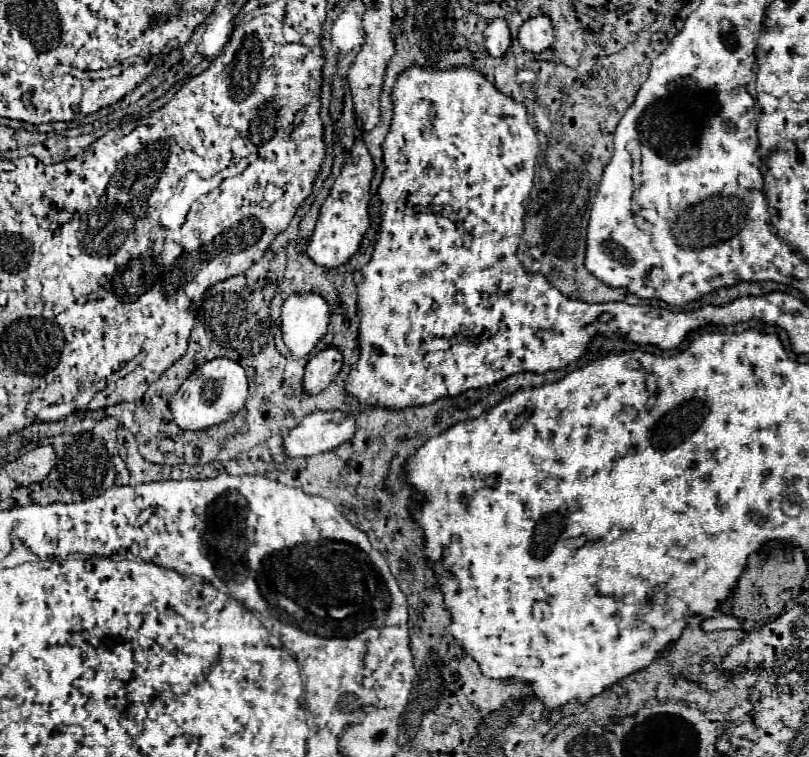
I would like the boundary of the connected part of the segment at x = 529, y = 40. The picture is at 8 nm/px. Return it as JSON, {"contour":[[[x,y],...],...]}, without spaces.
{"contour":[[[540,15],[524,21],[518,33],[518,41],[526,51],[532,51],[532,53],[550,49],[554,43],[554,27],[550,19],[546,15]]]}

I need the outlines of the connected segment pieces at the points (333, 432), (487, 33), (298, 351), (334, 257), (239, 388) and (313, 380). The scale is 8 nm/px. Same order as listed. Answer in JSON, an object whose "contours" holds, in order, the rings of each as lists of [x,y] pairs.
{"contours":[[[[318,411],[284,435],[284,455],[310,457],[346,443],[356,431],[354,417],[342,411]]],[[[492,19],[484,29],[484,47],[492,57],[502,57],[510,47],[510,31],[504,19]]],[[[294,293],[286,297],[280,313],[280,329],[288,351],[294,357],[306,357],[324,337],[328,317],[328,305],[316,293]]],[[[362,137],[354,141],[350,157],[346,159],[340,175],[336,177],[330,195],[320,207],[320,215],[314,227],[314,233],[308,243],[308,257],[322,267],[340,267],[346,263],[360,247],[360,241],[368,229],[368,195],[370,195],[370,181],[374,175],[374,163],[366,149]]],[[[214,359],[214,361],[206,361],[206,365],[200,365],[180,385],[178,393],[170,401],[170,409],[174,411],[172,415],[180,429],[200,431],[232,419],[244,407],[246,395],[248,395],[248,381],[244,367],[230,359]]],[[[324,349],[312,357],[304,369],[302,387],[306,395],[318,395],[330,385],[342,367],[342,353],[338,349]]]]}

